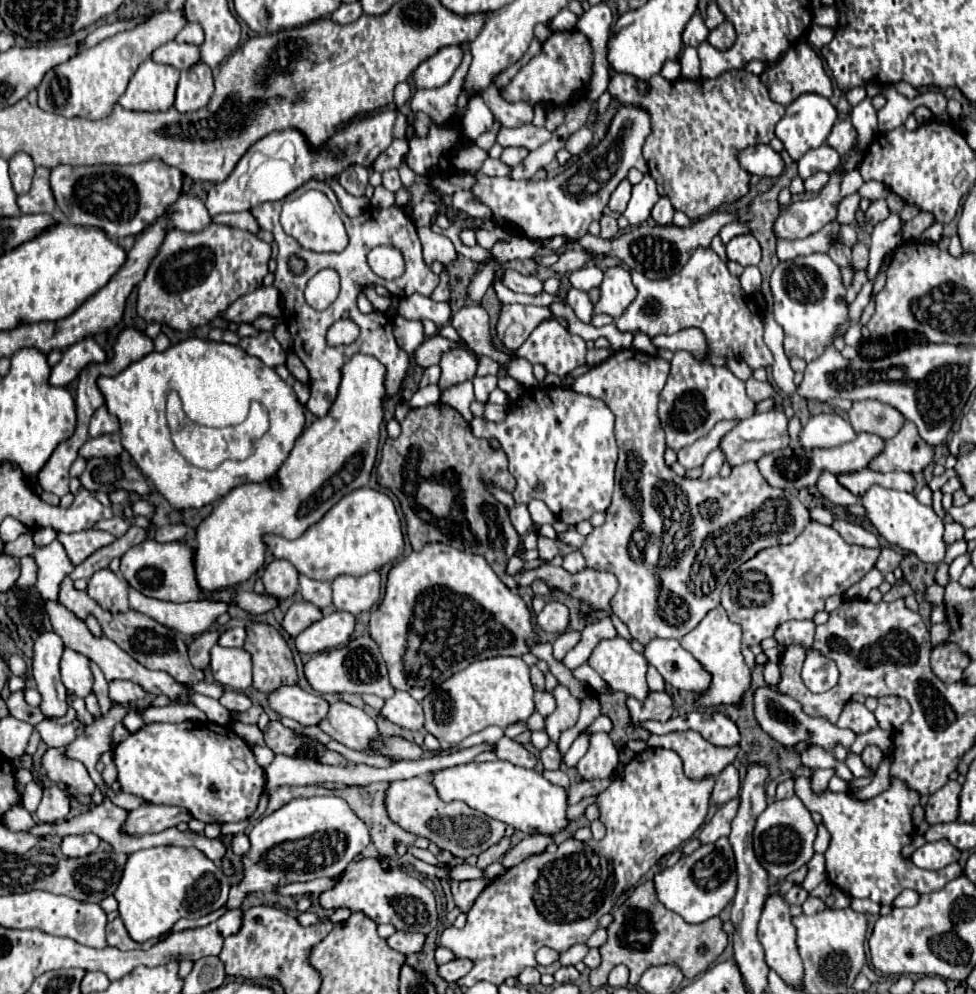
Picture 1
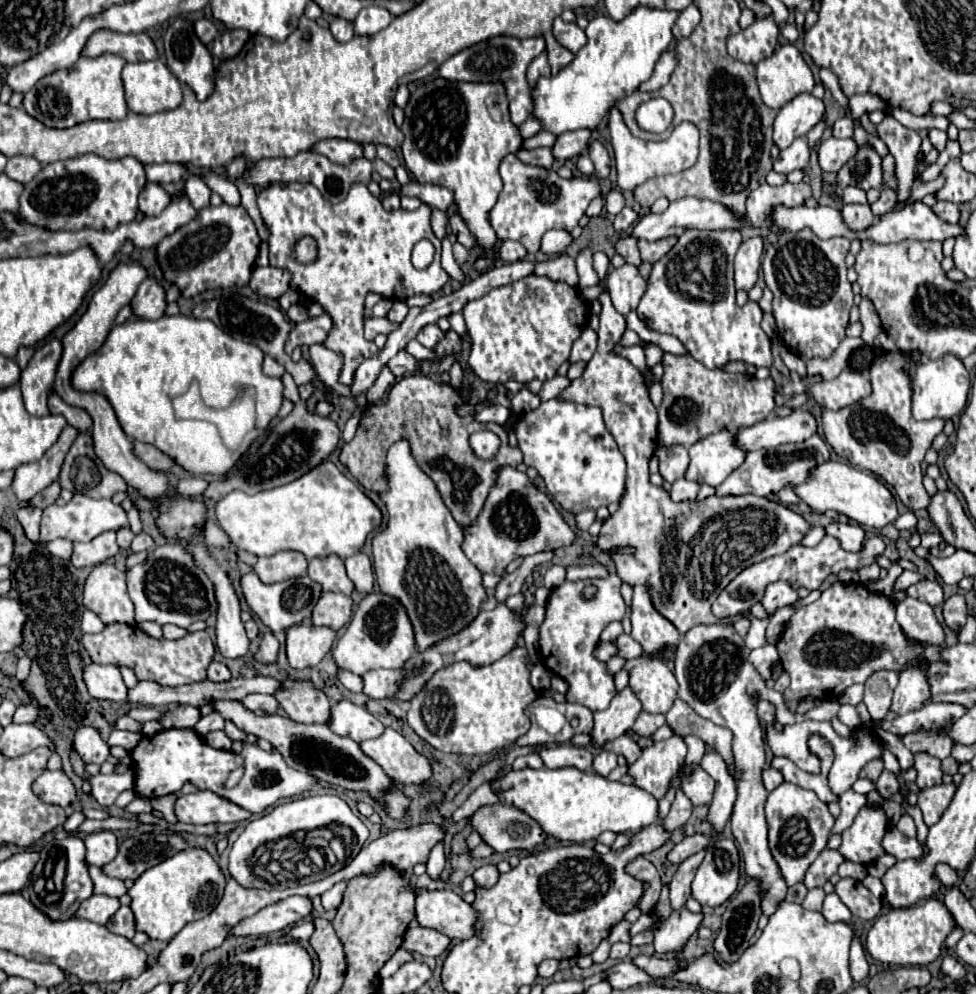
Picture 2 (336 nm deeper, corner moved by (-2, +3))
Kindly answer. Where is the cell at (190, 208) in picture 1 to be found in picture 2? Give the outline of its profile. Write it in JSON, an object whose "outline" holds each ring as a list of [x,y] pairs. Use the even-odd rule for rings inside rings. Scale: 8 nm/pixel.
{"outline":[[[147,184],[139,194],[139,210],[145,216],[159,216],[163,208],[167,208],[171,196],[159,184]]]}

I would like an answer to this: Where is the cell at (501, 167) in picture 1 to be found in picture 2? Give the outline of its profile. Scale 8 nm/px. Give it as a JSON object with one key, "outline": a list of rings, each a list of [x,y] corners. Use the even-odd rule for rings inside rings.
{"outline":[[[521,148],[517,152],[517,156],[525,164],[535,164],[535,166],[543,166],[543,168],[551,168],[553,162],[555,162],[555,158],[551,154],[551,148],[533,148],[533,150]]]}

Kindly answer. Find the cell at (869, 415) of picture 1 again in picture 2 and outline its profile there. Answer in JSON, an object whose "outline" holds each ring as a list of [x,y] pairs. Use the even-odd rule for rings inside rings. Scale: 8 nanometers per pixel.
{"outline":[[[843,370],[837,378],[829,382],[815,382],[809,390],[809,396],[823,408],[839,410],[843,406],[861,400],[871,394],[871,382],[853,370]]]}

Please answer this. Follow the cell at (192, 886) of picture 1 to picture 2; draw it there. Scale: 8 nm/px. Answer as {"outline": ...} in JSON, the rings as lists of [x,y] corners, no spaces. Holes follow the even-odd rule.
{"outline":[[[187,848],[173,858],[167,858],[163,864],[157,864],[137,878],[133,888],[127,892],[133,898],[131,910],[137,920],[137,932],[145,932],[151,940],[171,940],[183,930],[183,926],[205,918],[219,904],[225,882],[223,872],[203,848]]]}

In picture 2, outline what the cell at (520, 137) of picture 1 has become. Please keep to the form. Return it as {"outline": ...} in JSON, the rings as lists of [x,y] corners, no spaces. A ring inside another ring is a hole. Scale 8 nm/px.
{"outline":[[[495,36],[481,44],[461,50],[459,54],[451,56],[447,62],[441,64],[439,74],[445,80],[453,82],[497,82],[505,84],[505,96],[511,104],[511,122],[521,126],[527,120],[527,108],[531,108],[531,96],[527,96],[527,66],[539,52],[543,52],[545,40],[543,38],[527,38],[519,40],[513,36]]]}

